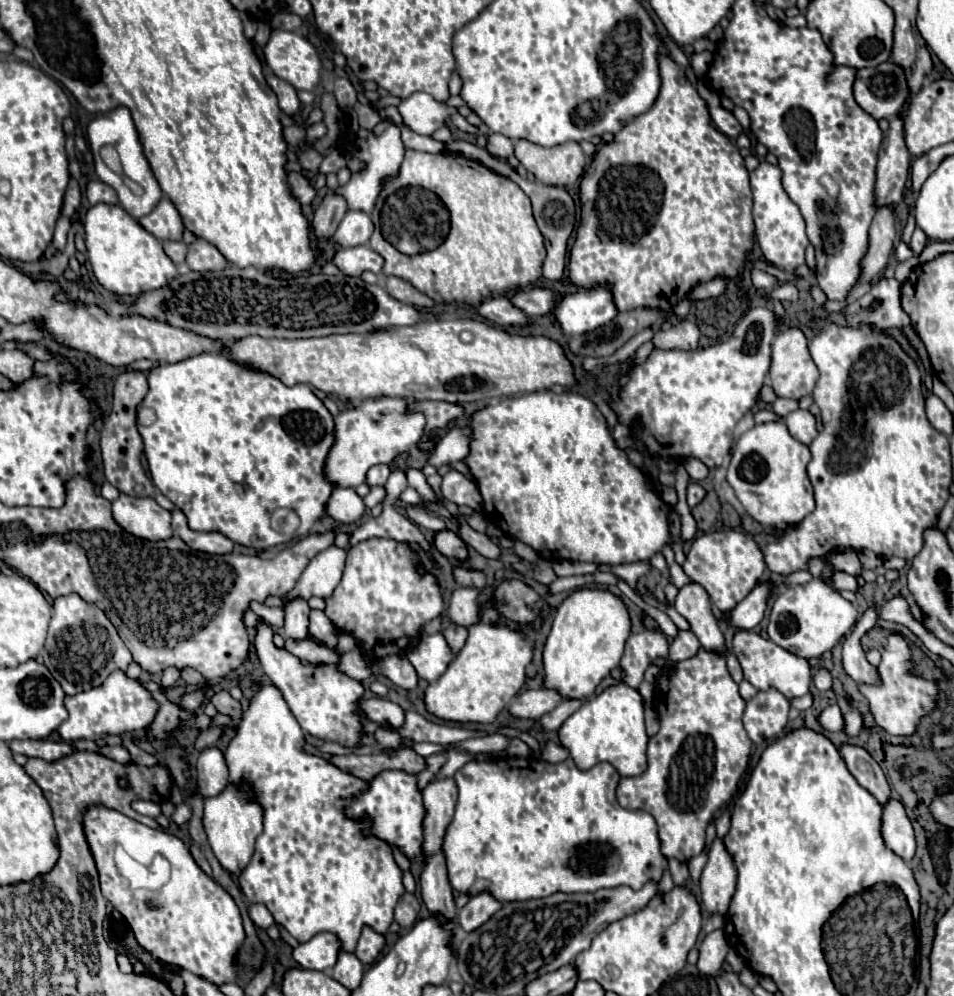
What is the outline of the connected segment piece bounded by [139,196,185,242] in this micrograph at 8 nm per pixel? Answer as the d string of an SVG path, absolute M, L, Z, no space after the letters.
M167 196L159 200L159 204L151 214L139 218L139 224L159 240L177 240L177 242L183 240L185 228L181 216Z

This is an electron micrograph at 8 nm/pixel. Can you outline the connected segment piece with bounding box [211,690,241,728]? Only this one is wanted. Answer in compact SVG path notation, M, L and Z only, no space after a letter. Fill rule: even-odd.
M225 690L215 692L213 698L211 698L211 704L213 704L221 714L229 714L229 716L233 718L233 724L231 724L233 728L239 726L239 722L241 722L241 704L239 704L235 698L231 698L229 692L225 692Z

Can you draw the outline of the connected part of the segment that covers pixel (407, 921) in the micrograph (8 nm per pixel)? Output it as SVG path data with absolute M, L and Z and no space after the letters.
M405 892L395 906L395 922L401 928L409 930L417 922L417 914L419 914L419 900L415 898L415 894Z

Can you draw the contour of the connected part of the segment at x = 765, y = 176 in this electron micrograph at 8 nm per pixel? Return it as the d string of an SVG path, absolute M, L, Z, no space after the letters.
M761 162L751 172L751 190L753 190L753 220L755 236L761 246L763 256L773 266L793 272L797 266L805 264L805 248L809 246L805 234L805 222L799 208L789 200L787 192L781 186L781 170L769 162Z

